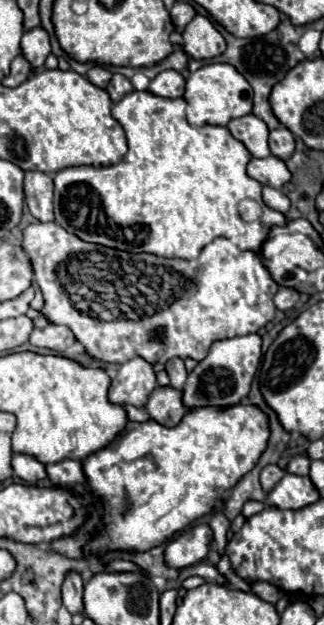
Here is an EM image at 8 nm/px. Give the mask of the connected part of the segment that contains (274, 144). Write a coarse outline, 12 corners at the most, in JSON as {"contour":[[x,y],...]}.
{"contour":[[285,127],[269,133],[269,149],[283,161],[295,151],[295,137]]}

